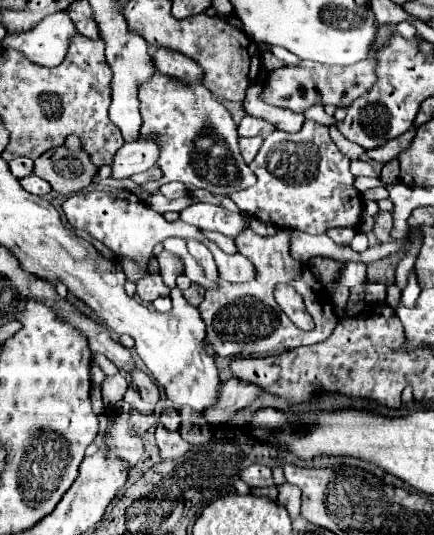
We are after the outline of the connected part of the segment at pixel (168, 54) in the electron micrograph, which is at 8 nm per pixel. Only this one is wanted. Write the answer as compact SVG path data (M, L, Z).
M158 46L150 50L150 56L156 70L162 74L186 80L186 84L202 80L202 68L192 58L186 58L184 54L178 54L176 50L166 50Z

